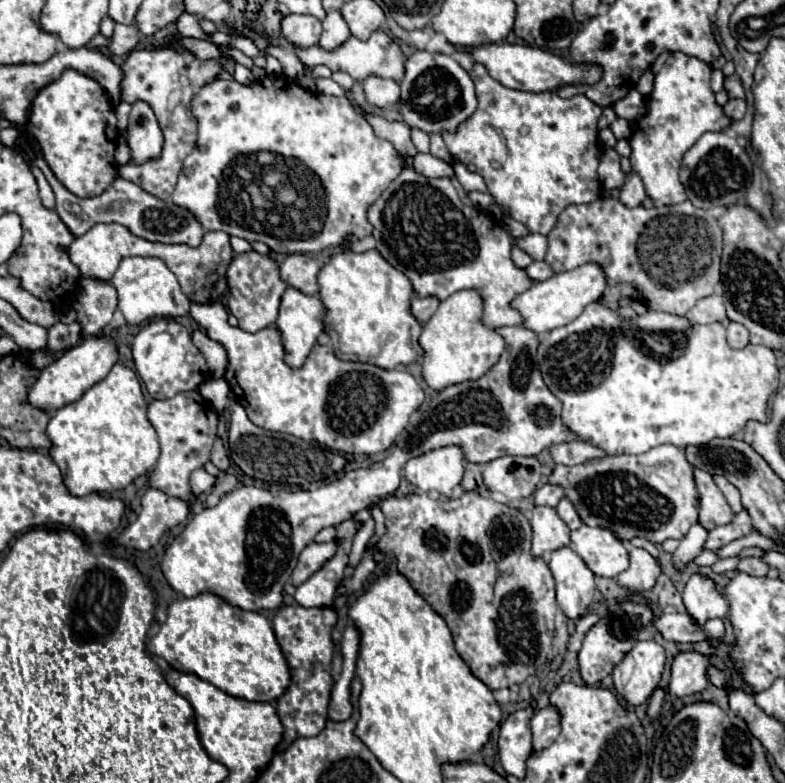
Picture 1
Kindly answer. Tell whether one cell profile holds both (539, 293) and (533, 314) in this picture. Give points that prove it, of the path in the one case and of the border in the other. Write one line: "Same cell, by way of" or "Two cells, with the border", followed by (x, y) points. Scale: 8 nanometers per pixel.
Same cell, by way of (535, 297)

